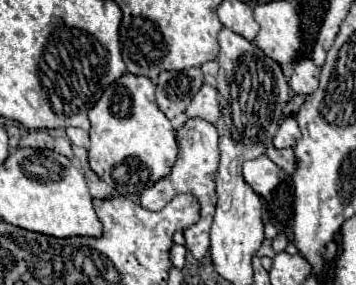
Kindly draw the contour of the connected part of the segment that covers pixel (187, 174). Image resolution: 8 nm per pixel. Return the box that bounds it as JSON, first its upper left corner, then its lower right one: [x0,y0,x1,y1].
[141,119,219,259]

